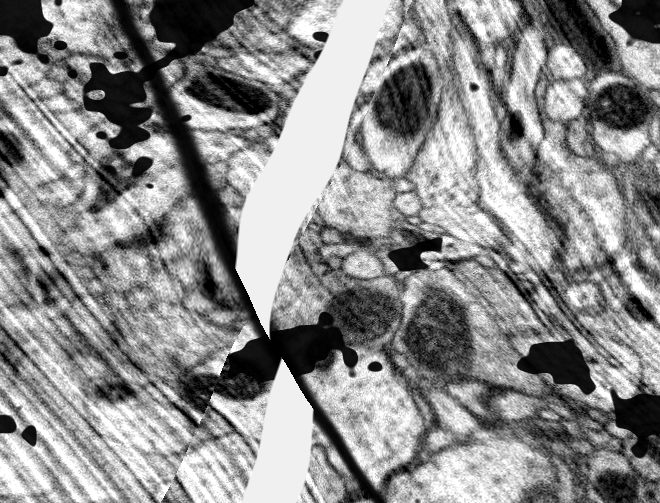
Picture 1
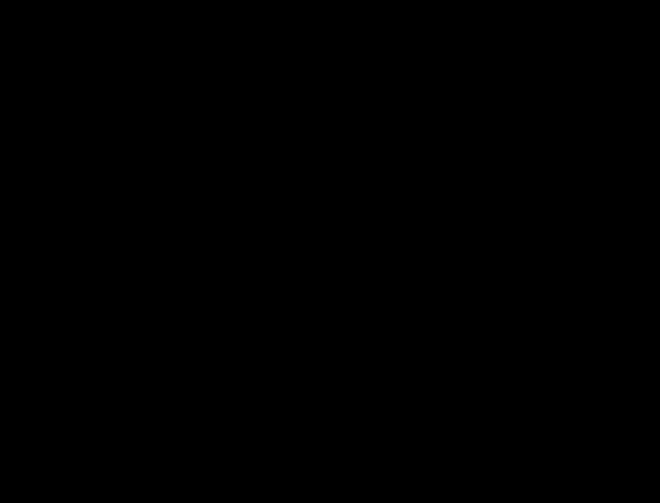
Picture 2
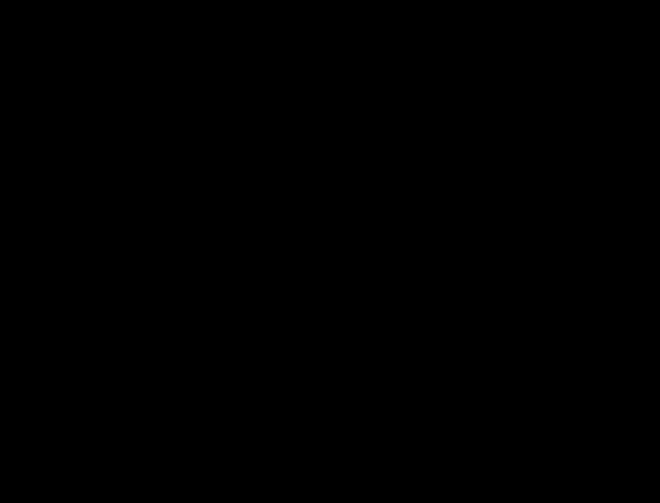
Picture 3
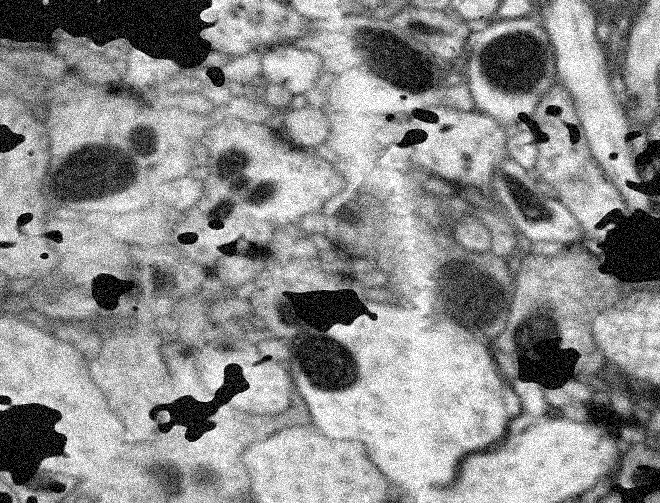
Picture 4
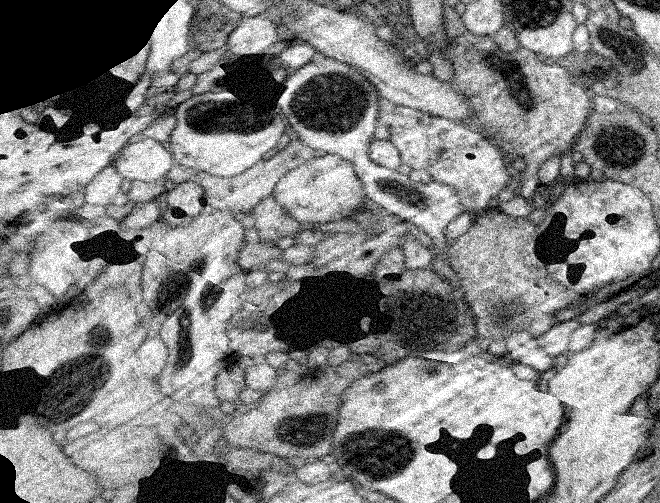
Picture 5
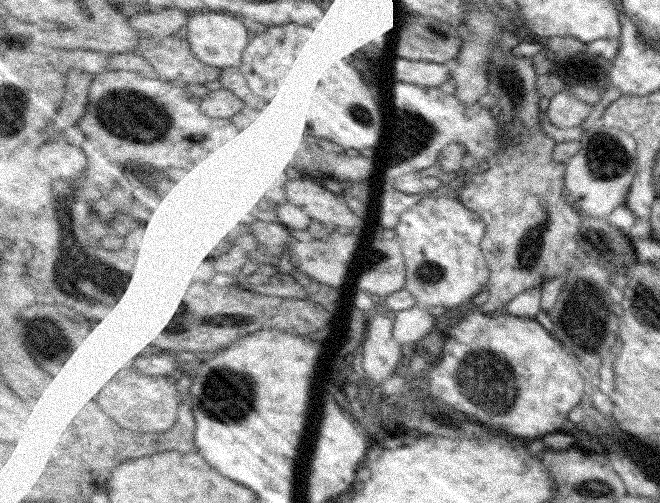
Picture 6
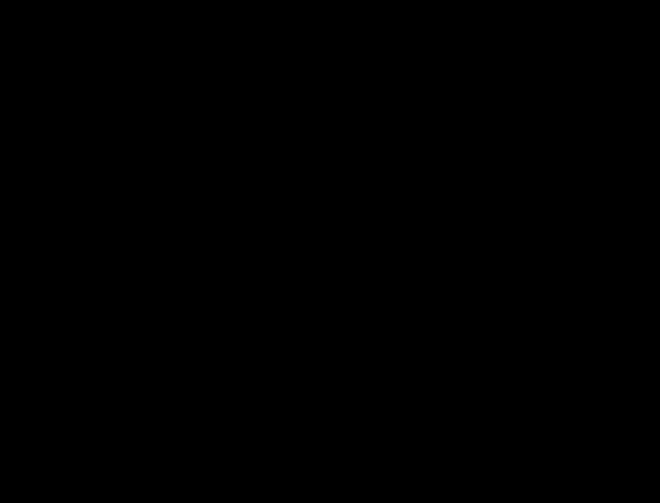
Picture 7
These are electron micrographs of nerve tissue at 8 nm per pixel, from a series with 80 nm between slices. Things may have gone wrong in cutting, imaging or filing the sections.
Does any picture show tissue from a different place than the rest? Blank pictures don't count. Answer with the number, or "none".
none

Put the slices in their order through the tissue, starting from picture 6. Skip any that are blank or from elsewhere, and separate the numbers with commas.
6, 5, 4, 1

